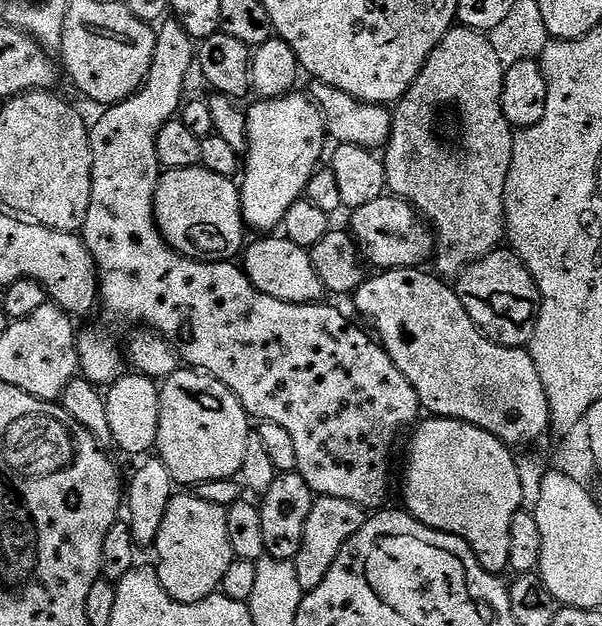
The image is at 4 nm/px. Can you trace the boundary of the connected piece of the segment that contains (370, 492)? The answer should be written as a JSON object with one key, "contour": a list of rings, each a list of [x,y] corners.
{"contour":[[[167,18],[165,22],[163,22],[161,26],[157,28],[156,53],[152,57],[152,65],[148,69],[148,77],[143,81],[142,88],[138,90],[137,93],[135,93],[132,97],[121,99],[119,103],[107,106],[105,110],[103,110],[102,116],[100,117],[100,122],[98,122],[96,126],[90,128],[90,180],[92,181],[92,189],[90,190],[88,217],[84,221],[84,225],[82,226],[80,234],[82,236],[82,240],[86,242],[86,248],[88,248],[92,253],[95,266],[98,267],[98,286],[100,288],[101,298],[104,300],[104,303],[107,303],[107,305],[110,306],[111,309],[119,315],[120,318],[139,319],[139,321],[142,322],[139,324],[145,325],[147,328],[149,328],[149,330],[158,332],[159,335],[165,337],[166,339],[170,341],[176,341],[176,339],[179,339],[179,341],[182,342],[182,347],[180,346],[181,358],[185,360],[185,362],[187,359],[187,361],[190,362],[187,364],[189,364],[191,368],[201,369],[211,375],[216,376],[216,378],[218,378],[218,380],[224,385],[228,385],[228,389],[232,389],[232,393],[236,396],[237,399],[240,400],[240,402],[242,402],[242,408],[246,410],[247,415],[253,417],[258,421],[265,421],[268,423],[281,425],[281,427],[283,427],[284,430],[287,431],[292,437],[292,442],[296,444],[296,461],[298,462],[297,472],[299,475],[302,475],[304,477],[304,481],[308,481],[308,485],[314,490],[315,496],[327,495],[328,497],[340,497],[340,501],[352,501],[356,505],[360,505],[361,507],[365,507],[367,509],[381,508],[383,504],[385,504],[382,502],[384,502],[385,499],[390,495],[390,458],[392,458],[394,455],[394,442],[397,441],[398,434],[400,434],[406,426],[408,426],[407,428],[409,428],[411,424],[413,424],[415,420],[419,418],[420,415],[420,404],[418,402],[418,398],[416,397],[416,389],[412,389],[412,385],[408,381],[408,377],[404,377],[404,373],[400,373],[400,369],[396,369],[396,365],[392,361],[392,357],[388,357],[388,353],[386,352],[386,350],[384,350],[384,348],[382,348],[382,344],[371,338],[369,334],[367,334],[368,336],[366,336],[365,333],[362,332],[356,324],[349,323],[349,321],[346,320],[345,317],[342,316],[336,308],[325,307],[325,302],[319,301],[316,303],[289,303],[288,301],[280,301],[276,297],[268,297],[268,293],[260,293],[257,289],[255,289],[250,278],[246,276],[246,272],[242,270],[241,266],[235,265],[233,262],[203,261],[201,259],[195,259],[189,255],[180,254],[179,251],[175,251],[174,248],[166,242],[166,238],[162,236],[162,230],[158,228],[158,222],[156,221],[156,217],[154,216],[154,198],[156,197],[156,189],[158,188],[158,176],[160,174],[160,164],[158,161],[158,154],[156,153],[156,137],[160,133],[160,129],[164,129],[164,125],[166,124],[166,122],[170,119],[175,118],[175,116],[179,114],[180,108],[184,102],[184,96],[182,96],[182,94],[184,94],[186,91],[186,78],[189,77],[190,70],[193,72],[195,70],[195,67],[195,40],[191,39],[190,35],[186,32],[185,27],[183,27],[182,24],[178,22],[177,18]]]}

